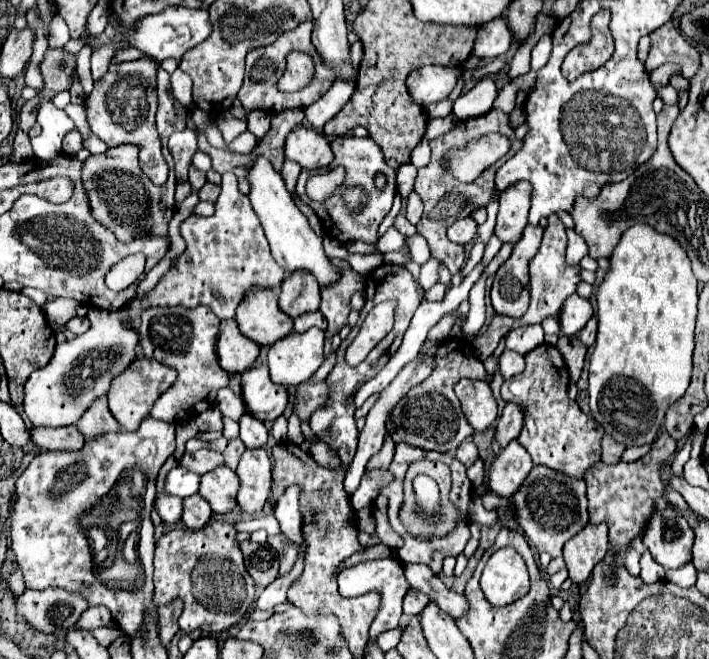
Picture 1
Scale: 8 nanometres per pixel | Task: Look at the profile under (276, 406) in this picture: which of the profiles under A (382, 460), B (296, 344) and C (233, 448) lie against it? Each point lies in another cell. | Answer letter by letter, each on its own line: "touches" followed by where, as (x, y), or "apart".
A: apart
B: touches (275, 382)
C: apart

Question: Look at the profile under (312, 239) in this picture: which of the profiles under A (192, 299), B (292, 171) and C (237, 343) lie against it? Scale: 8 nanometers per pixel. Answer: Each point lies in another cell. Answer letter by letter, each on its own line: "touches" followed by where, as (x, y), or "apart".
A: touches (265, 235)
B: touches (283, 183)
C: apart

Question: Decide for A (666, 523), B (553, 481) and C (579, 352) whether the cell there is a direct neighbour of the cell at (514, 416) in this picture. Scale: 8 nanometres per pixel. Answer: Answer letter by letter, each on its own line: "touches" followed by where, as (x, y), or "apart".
A: apart
B: apart
C: apart

